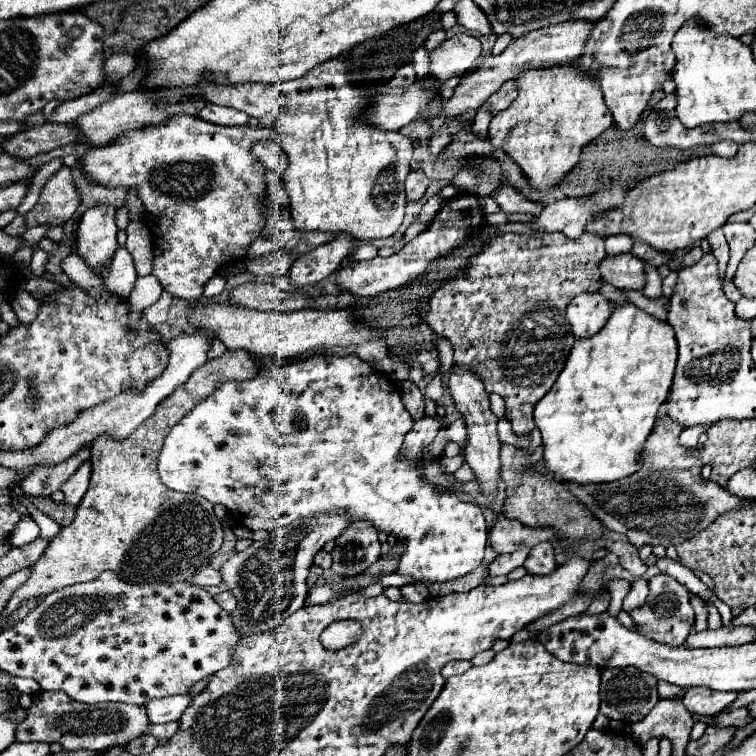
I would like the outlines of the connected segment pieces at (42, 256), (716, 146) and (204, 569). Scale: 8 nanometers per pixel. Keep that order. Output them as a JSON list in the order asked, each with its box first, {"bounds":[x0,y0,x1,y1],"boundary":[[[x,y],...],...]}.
[{"bounds":[29,252,49,278],"boundary":[[[35,252],[33,258],[31,258],[31,264],[29,264],[29,270],[37,276],[37,278],[43,278],[45,276],[45,266],[47,266],[47,260],[49,256],[45,252]]]},{"bounds":[711,140,737,158],"boundary":[[[721,140],[721,142],[713,142],[711,144],[713,154],[723,156],[723,158],[731,158],[733,154],[737,154],[737,142],[733,140]]]},{"bounds":[189,566,221,586],"boundary":[[[201,566],[201,570],[197,570],[193,574],[193,578],[189,578],[189,584],[195,586],[217,586],[221,582],[221,572],[211,568],[211,566]]]}]

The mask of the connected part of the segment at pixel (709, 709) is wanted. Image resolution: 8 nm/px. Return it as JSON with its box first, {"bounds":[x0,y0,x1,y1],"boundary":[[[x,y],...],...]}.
{"bounds":[687,686,737,716],"boundary":[[[697,686],[687,694],[687,710],[697,716],[715,716],[725,710],[735,698],[737,694],[733,692],[713,692],[705,686]]]}

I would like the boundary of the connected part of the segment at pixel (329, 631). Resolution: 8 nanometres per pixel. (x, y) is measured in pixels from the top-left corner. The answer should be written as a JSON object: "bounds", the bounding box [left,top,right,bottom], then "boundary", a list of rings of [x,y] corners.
{"bounds":[321,620,363,650],"boundary":[[[337,620],[321,632],[321,644],[325,650],[343,650],[363,636],[361,630],[363,628],[357,620]]]}

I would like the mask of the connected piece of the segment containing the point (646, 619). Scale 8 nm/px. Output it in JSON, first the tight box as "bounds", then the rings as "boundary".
{"bounds":[631,574,693,646],"boundary":[[[657,574],[649,580],[649,596],[647,602],[631,612],[631,618],[635,620],[637,628],[651,640],[659,640],[661,644],[667,646],[683,646],[685,638],[689,636],[691,628],[693,628],[693,608],[689,604],[689,590],[685,586],[681,586],[675,578],[665,576],[665,574]]]}

